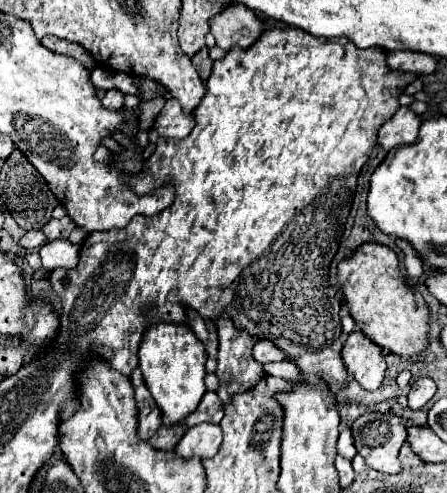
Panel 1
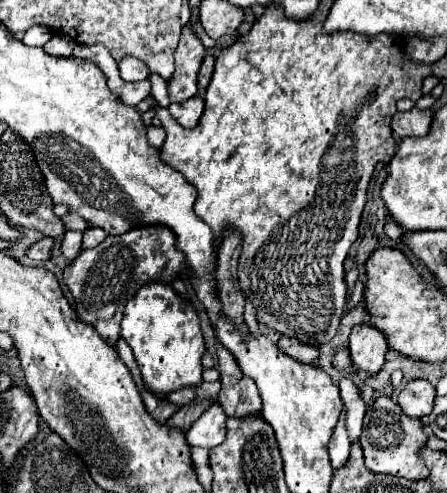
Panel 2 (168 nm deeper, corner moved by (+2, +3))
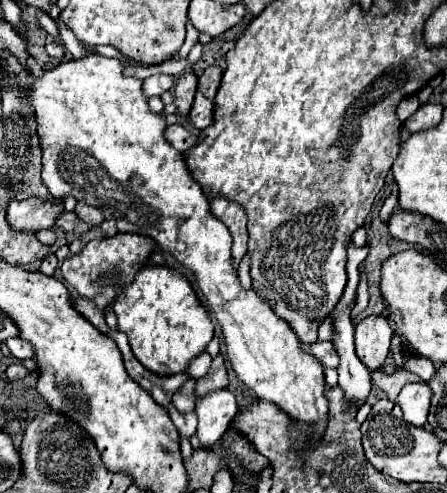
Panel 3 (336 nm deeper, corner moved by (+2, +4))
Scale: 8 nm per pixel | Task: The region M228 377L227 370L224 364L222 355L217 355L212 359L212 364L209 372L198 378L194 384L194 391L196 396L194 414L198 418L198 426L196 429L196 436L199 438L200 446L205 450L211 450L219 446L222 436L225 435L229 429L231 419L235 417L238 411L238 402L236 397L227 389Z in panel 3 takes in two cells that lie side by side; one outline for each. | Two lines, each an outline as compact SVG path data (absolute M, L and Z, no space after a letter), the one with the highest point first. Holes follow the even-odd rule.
M217 355L212 359L212 364L209 372L198 378L194 384L196 399L203 398L212 392L227 389L228 377L227 370L224 364L222 355Z
M223 389L196 399L196 436L199 438L200 446L205 450L217 448L222 436L229 429L231 419L238 411L238 402L235 398L229 389Z

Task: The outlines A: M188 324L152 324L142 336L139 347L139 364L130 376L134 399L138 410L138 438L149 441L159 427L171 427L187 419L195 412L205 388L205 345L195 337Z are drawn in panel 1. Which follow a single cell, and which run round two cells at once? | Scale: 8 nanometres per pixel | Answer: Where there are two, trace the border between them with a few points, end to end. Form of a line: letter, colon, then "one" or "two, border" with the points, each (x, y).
A: two, border (138, 367), (146, 388), (158, 407), (162, 425)

